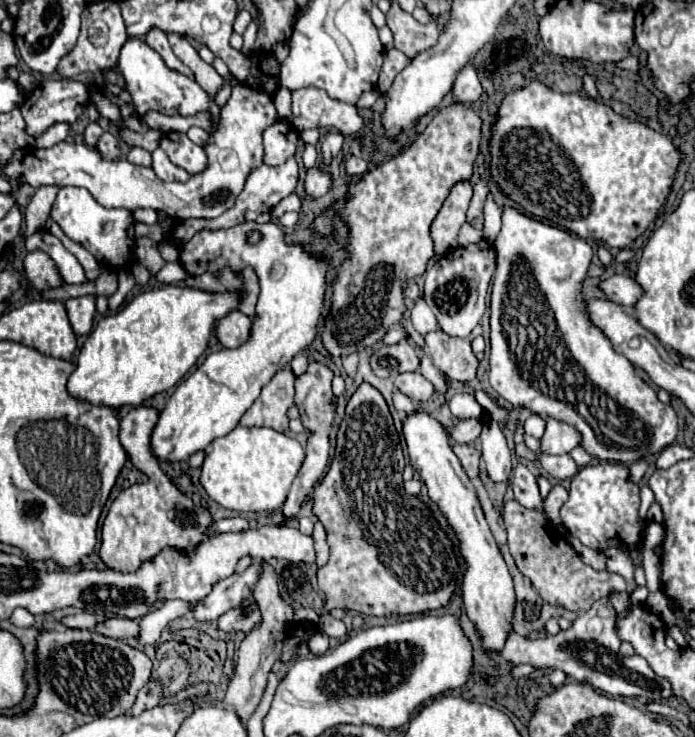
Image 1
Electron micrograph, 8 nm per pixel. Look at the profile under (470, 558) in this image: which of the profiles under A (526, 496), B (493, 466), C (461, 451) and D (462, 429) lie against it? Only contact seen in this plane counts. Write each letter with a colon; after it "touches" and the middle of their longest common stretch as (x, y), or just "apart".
A: apart
B: apart
C: touches (460, 463)
D: touches (449, 438)

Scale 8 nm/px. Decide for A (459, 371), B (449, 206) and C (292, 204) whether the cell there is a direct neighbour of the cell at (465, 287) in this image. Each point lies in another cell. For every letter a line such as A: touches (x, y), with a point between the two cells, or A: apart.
A: touches (451, 334)
B: touches (447, 252)
C: apart

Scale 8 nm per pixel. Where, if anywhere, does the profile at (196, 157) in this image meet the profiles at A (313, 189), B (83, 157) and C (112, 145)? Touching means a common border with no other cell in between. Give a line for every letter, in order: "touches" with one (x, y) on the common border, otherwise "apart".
A: apart
B: touches (206, 163)
C: apart

